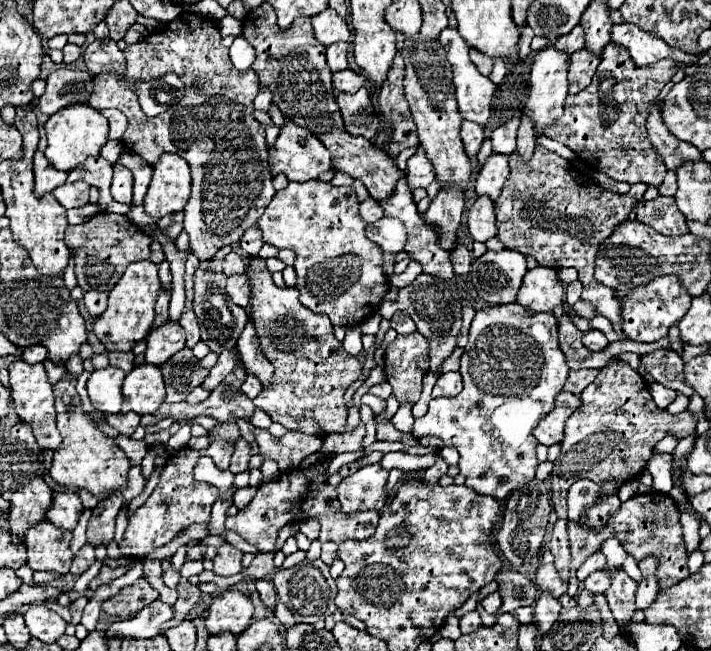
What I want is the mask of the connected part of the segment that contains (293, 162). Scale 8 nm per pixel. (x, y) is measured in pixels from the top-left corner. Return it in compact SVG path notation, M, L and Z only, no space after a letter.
M289 121L281 127L281 133L279 133L275 145L269 147L269 165L271 165L273 175L277 175L281 171L281 173L287 175L289 181L305 183L305 181L317 179L321 173L331 169L331 153L307 129L303 129L303 127Z

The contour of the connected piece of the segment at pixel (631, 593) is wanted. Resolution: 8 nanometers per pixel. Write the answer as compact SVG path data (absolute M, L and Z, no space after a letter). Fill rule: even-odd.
M605 567L603 573L607 573L611 579L609 589L605 591L605 597L609 601L609 609L613 611L613 617L621 625L621 629L629 629L631 617L635 611L637 583L621 567L619 569Z

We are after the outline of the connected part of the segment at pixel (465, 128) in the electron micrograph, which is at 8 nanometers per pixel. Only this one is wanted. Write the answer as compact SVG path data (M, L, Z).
M463 121L461 125L461 139L463 139L463 145L465 145L465 151L467 151L467 157L477 163L477 153L481 149L481 143L483 143L483 127L479 127L477 123L471 123L471 121Z

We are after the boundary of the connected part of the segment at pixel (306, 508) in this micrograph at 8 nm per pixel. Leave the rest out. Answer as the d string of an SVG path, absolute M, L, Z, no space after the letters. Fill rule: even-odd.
M325 459L319 465L311 465L307 469L295 469L291 473L279 475L279 479L261 483L253 501L237 515L229 517L225 527L229 531L237 531L247 543L257 547L259 551L273 551L281 527L309 517L317 517L321 521L323 541L333 541L339 545L347 539L361 541L371 537L377 529L379 513L377 511L363 511L363 513L349 513L349 515L341 513L335 489L327 483L327 459Z

